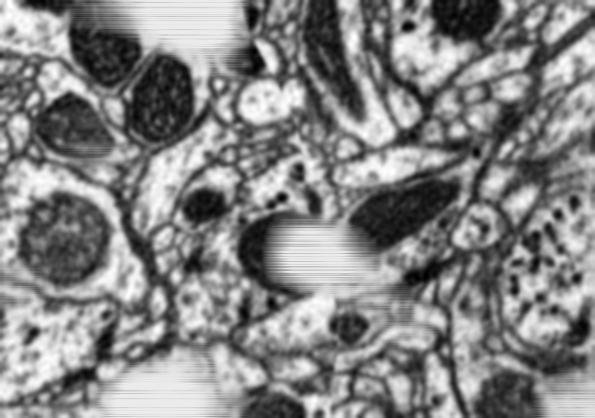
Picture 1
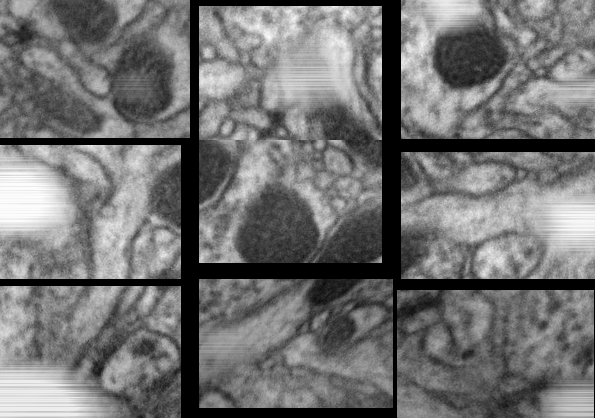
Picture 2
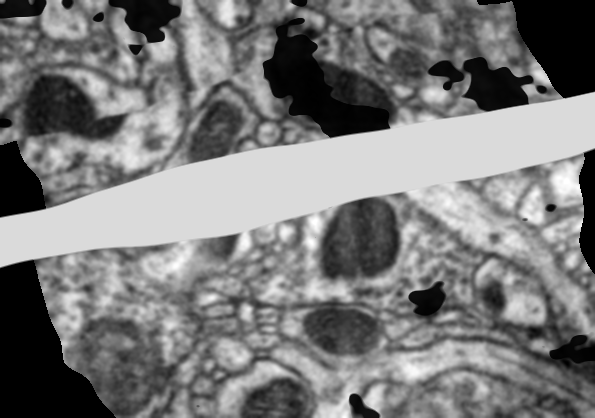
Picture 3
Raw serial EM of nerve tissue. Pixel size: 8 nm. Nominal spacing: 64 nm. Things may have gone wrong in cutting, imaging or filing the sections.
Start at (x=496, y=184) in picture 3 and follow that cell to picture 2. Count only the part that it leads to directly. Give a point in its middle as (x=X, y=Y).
(x=239, y=382)

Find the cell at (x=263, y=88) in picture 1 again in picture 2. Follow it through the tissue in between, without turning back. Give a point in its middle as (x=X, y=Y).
(x=218, y=80)

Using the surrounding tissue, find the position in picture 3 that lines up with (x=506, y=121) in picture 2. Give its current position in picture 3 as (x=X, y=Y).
(x=104, y=39)

